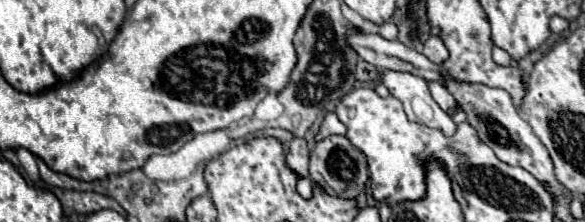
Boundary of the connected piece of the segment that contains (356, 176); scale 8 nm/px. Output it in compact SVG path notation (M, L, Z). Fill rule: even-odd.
M328 136L326 140L318 142L316 148L310 152L310 180L312 180L312 184L322 186L322 190L330 196L354 200L368 184L366 156L360 150L354 150L354 146L350 146L348 138Z

